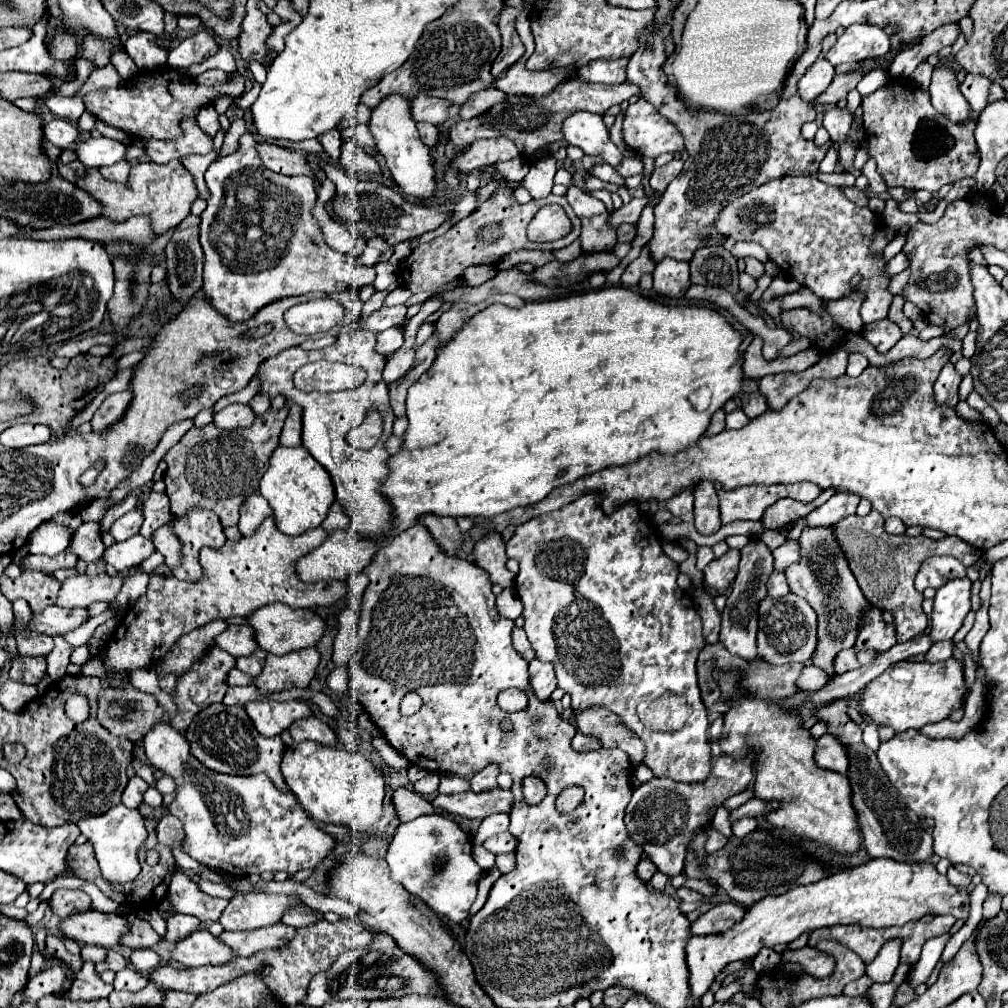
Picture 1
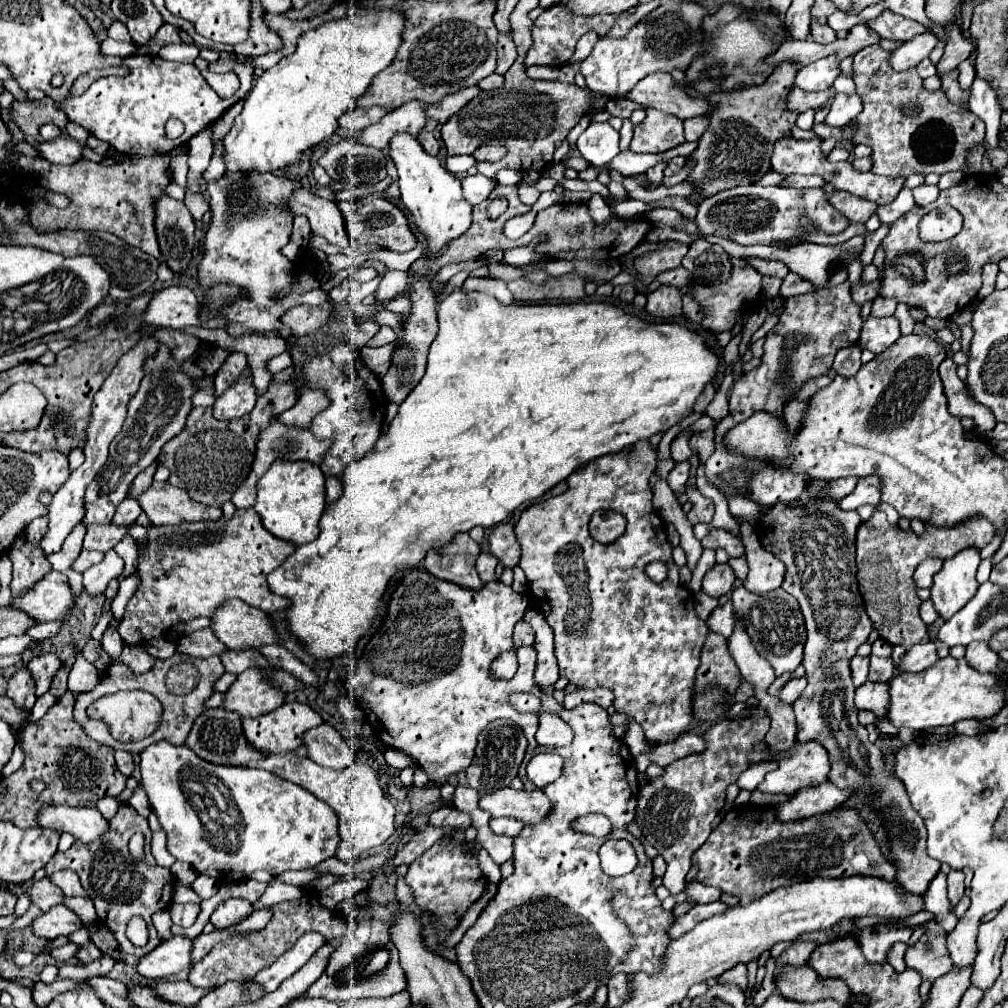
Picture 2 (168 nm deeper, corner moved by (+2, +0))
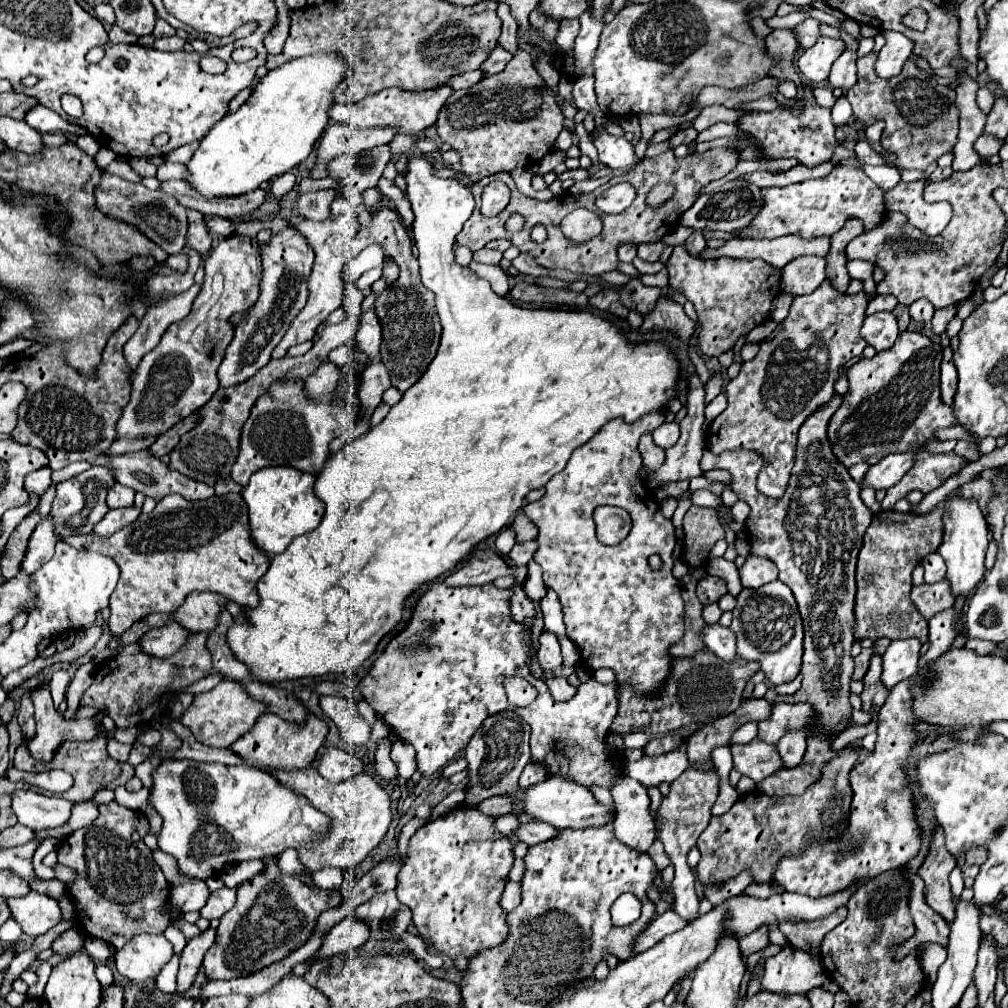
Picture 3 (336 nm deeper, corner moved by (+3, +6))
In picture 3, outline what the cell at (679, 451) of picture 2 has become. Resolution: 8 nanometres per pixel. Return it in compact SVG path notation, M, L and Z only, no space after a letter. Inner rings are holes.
M662 423L658 429L654 429L654 443L662 449L668 449L674 445L674 441L678 439L680 431L678 431L678 423Z

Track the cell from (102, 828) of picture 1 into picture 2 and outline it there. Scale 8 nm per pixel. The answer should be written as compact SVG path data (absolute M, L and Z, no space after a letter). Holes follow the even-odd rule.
M43 807L37 815L41 827L71 833L77 841L93 843L109 831L109 821L95 807Z

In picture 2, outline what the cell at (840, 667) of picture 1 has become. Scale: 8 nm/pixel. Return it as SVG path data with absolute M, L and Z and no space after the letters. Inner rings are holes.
M853 657L851 659L851 675L853 675L853 683L859 687L867 681L867 673L869 673L869 659L867 657Z

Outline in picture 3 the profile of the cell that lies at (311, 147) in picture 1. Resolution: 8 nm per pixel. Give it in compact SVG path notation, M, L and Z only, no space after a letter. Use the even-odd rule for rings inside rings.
M380 179L378 189L382 191L382 195L386 195L386 197L396 205L396 209L398 209L398 213L400 213L404 225L406 225L408 229L412 229L414 213L412 213L412 209L410 209L410 201L408 201L408 197L396 187L394 181L388 181L388 179Z

